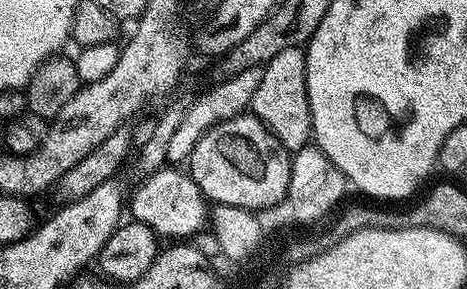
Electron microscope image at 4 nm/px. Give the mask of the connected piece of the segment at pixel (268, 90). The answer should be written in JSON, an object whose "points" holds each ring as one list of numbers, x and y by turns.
{"points":[[295,46,286,48,286,52,278,52,274,60,266,63,263,66,262,81,254,91,254,100,250,107,251,113,268,127,269,132,289,152,301,150,313,141,304,56,305,51]]}

